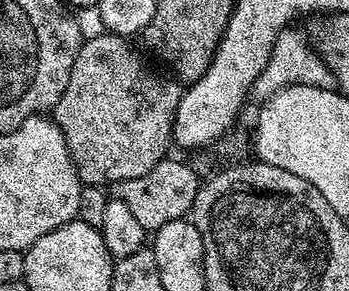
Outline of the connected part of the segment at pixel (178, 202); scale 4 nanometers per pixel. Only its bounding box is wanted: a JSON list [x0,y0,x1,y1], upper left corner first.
[111,160,202,231]

